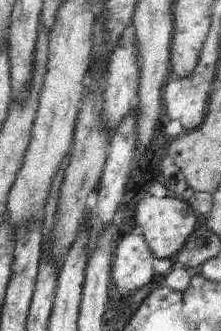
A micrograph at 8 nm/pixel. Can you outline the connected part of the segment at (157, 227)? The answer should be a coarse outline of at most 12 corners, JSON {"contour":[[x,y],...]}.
{"contour":[[153,195],[132,211],[156,258],[171,258],[197,226],[183,201]]}

